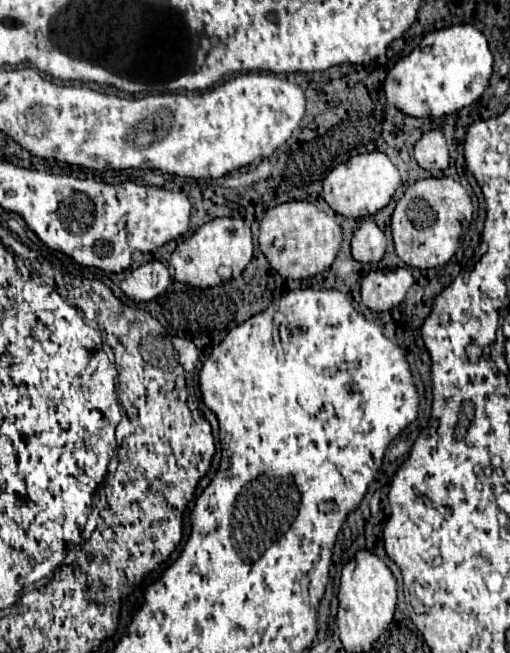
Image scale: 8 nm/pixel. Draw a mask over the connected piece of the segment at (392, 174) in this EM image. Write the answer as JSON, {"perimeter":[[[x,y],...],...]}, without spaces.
{"perimeter":[[[371,151],[363,155],[355,155],[349,161],[337,165],[323,179],[323,199],[329,207],[343,217],[369,217],[379,209],[387,207],[395,189],[401,185],[401,177],[397,167],[389,161],[389,157],[381,151]]]}

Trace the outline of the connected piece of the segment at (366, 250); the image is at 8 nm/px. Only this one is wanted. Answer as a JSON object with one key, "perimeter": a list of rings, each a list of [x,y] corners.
{"perimeter":[[[373,219],[363,221],[363,225],[353,233],[351,253],[355,261],[379,263],[385,253],[385,235]]]}

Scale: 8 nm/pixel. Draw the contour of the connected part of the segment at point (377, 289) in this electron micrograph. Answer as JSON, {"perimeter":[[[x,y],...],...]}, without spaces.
{"perimeter":[[[407,267],[375,269],[361,281],[361,299],[373,311],[389,311],[405,299],[411,285],[413,275]]]}

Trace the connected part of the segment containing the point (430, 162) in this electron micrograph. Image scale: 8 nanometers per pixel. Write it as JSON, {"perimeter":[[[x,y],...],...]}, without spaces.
{"perimeter":[[[437,129],[423,133],[415,143],[415,159],[427,171],[445,171],[449,165],[449,151],[443,133]]]}

